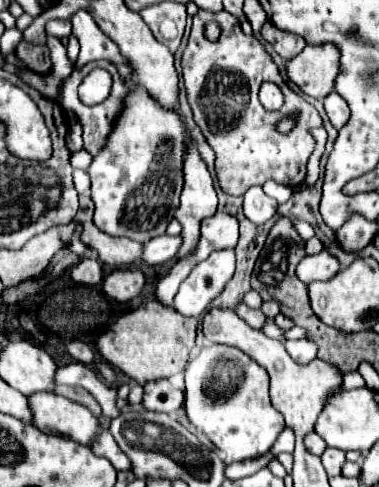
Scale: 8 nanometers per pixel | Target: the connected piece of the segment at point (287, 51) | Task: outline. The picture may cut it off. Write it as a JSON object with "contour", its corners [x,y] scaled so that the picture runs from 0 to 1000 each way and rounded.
{"contour":[[[712,43],[697,47],[691,55],[691,76],[723,97],[723,105],[744,117],[744,121],[765,121],[776,113],[786,113],[797,105],[797,97],[807,92],[807,84],[792,72],[770,72],[770,68],[749,68],[739,60],[728,60]]]}

